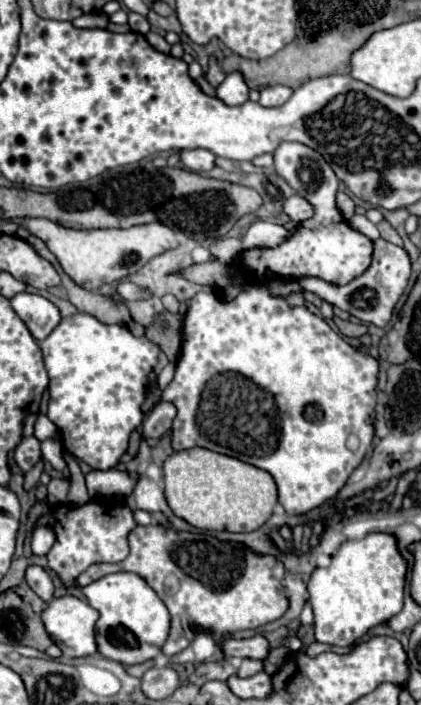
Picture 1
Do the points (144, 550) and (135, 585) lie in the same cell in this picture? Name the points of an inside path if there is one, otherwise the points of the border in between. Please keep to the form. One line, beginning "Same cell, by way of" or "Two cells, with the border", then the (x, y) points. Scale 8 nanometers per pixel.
Two cells, with the border (81, 589), (97, 581), (100, 577), (104, 577), (104, 575), (132, 572), (143, 577), (144, 581), (155, 591)

